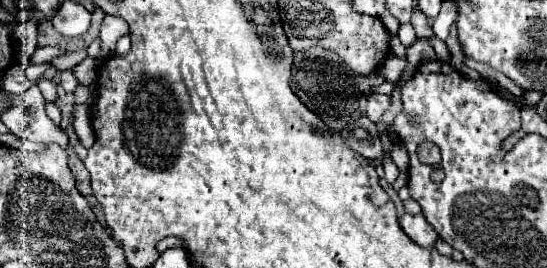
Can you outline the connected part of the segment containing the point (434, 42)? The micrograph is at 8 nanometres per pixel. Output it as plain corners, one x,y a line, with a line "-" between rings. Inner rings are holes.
436,37
430,38
430,43
433,46
433,49
436,54
436,58
440,61
448,61
451,58
451,54
447,48
447,45
445,42
439,40

